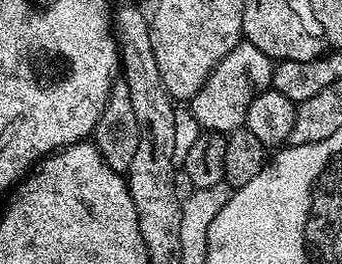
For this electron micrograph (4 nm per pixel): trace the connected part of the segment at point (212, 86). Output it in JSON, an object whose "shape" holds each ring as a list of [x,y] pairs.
{"shape":[[[240,40],[234,48],[213,68],[213,72],[205,80],[203,87],[189,100],[191,114],[195,122],[204,131],[215,130],[218,134],[230,134],[246,123],[249,104],[261,91],[271,85],[273,60],[261,52],[253,43]]]}

